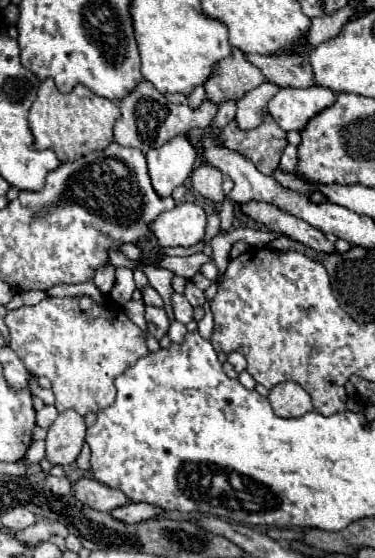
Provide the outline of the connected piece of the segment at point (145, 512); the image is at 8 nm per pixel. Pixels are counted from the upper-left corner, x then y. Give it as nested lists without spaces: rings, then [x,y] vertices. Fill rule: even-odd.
[[[137,502],[137,504],[127,504],[123,508],[111,510],[111,516],[121,520],[121,522],[127,522],[127,524],[137,524],[137,522],[143,522],[143,520],[159,516],[161,512],[163,510],[157,508],[157,506],[151,506],[151,504],[145,504],[145,502]]]

